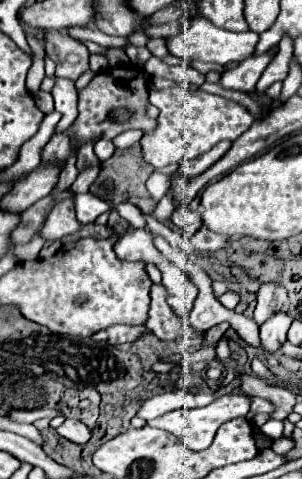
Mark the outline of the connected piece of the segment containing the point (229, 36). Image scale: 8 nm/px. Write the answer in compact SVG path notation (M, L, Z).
M196 16L190 20L190 28L184 28L184 32L166 38L166 48L172 56L178 56L180 60L202 60L202 62L214 62L214 64L228 64L232 60L244 60L248 56L252 56L254 46L258 42L258 34L254 32L228 32L222 28L216 28L214 24L210 24L210 20L206 20L204 16Z

